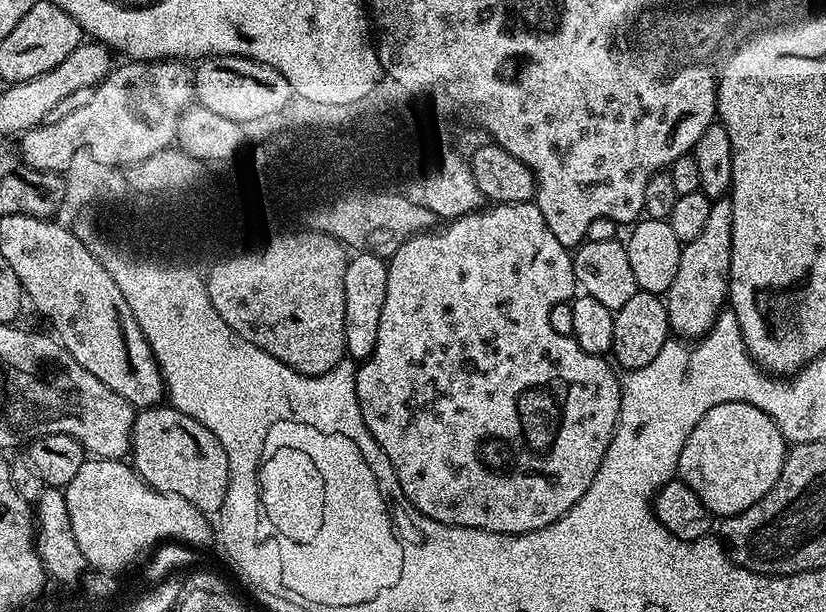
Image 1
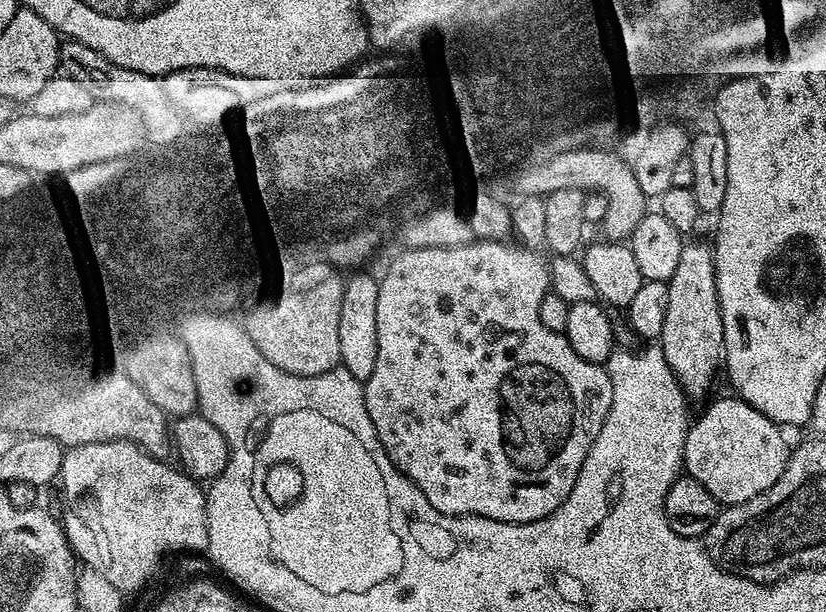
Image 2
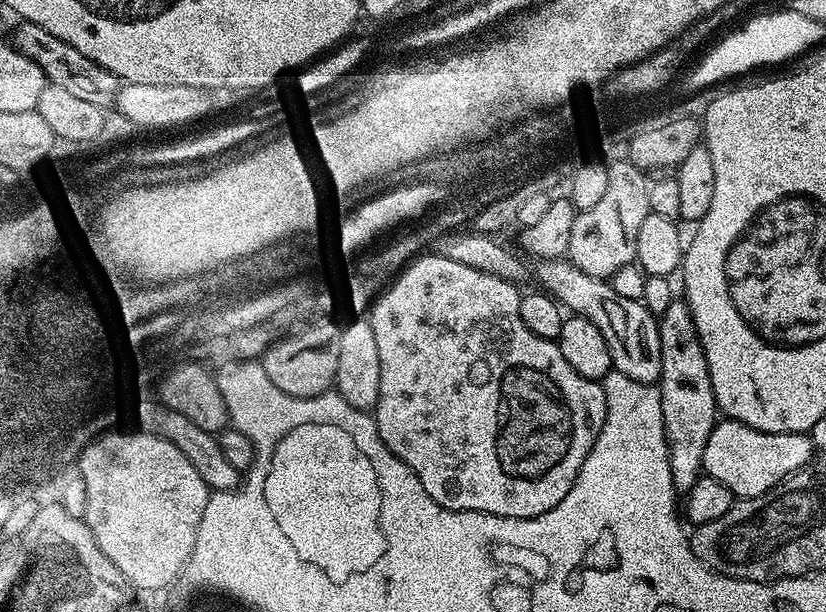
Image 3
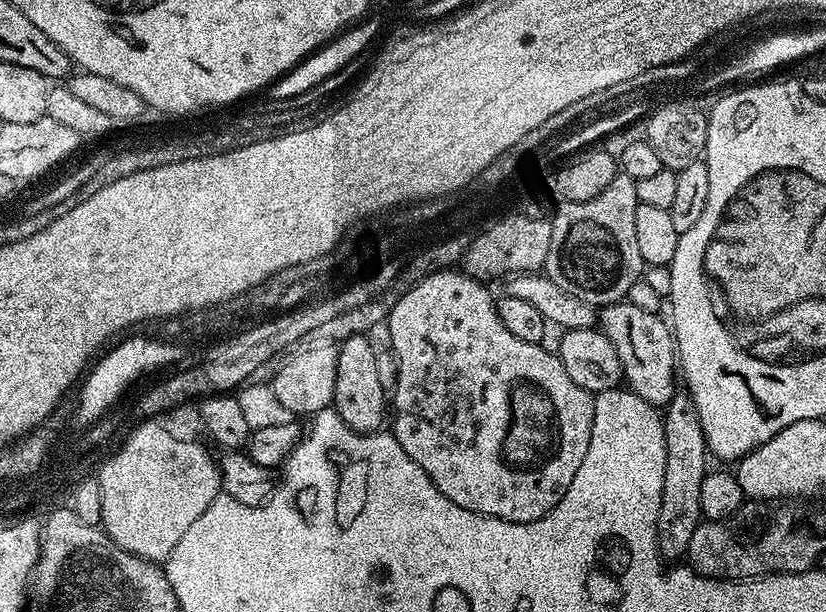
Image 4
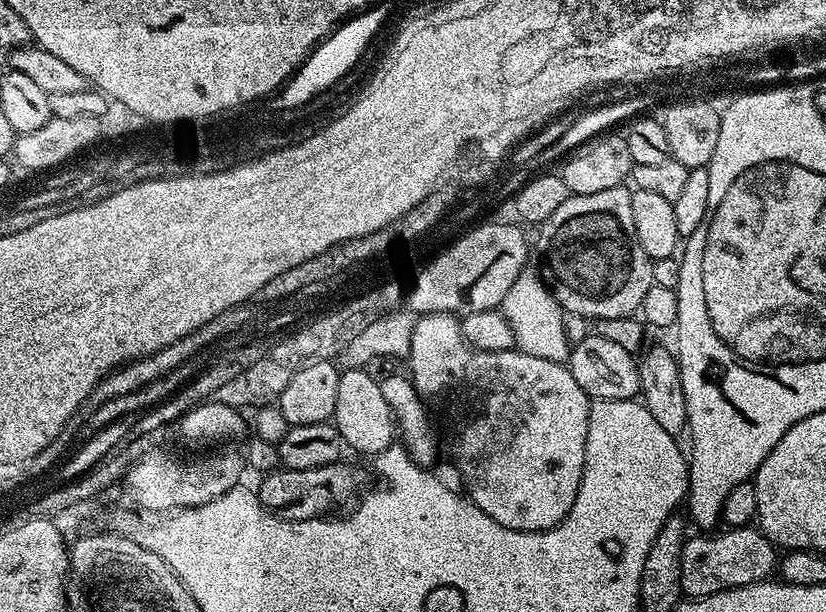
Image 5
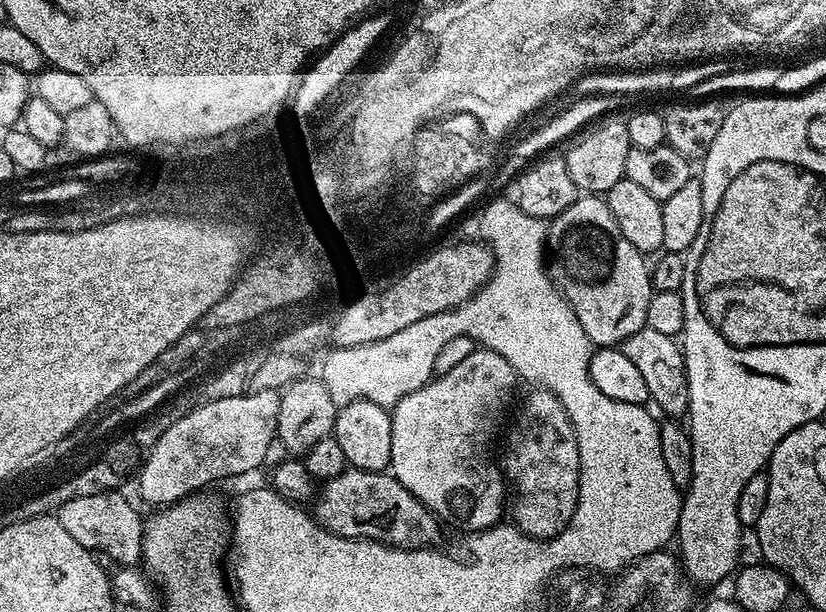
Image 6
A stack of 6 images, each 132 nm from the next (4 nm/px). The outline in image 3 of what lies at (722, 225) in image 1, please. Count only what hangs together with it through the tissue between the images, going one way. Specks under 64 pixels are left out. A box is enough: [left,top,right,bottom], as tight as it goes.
[658,298,718,494]

